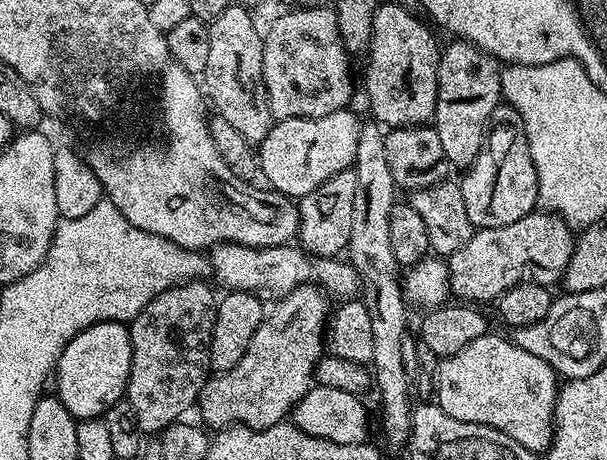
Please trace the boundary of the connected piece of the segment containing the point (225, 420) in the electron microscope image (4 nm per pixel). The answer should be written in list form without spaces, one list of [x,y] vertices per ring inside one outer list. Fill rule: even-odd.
[[[304,284],[286,296],[274,299],[266,311],[263,322],[259,322],[259,330],[247,342],[247,350],[243,358],[229,372],[218,372],[210,375],[205,381],[199,397],[199,409],[204,423],[210,429],[220,430],[234,424],[245,424],[249,428],[266,428],[280,424],[292,413],[293,407],[301,401],[314,387],[313,371],[319,358],[327,348],[327,325],[331,315],[330,297],[320,287]]]

